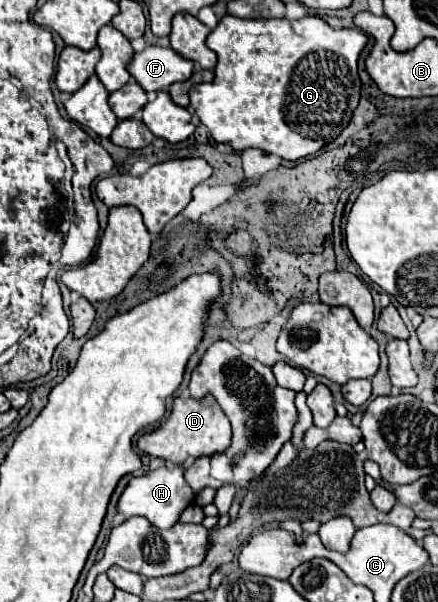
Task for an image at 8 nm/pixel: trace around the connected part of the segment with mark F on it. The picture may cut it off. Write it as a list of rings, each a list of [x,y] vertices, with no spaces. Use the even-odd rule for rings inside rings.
[[[147,45],[141,53],[133,55],[127,71],[147,93],[151,93],[167,89],[177,81],[187,81],[193,73],[193,63],[171,47]]]

